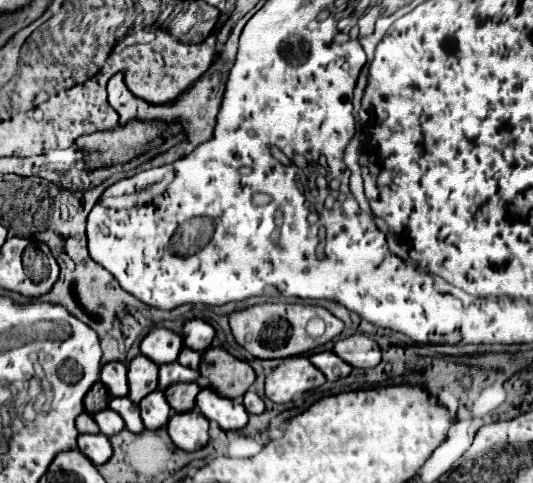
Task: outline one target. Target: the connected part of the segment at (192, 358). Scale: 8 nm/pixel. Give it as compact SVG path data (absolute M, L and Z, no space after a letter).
M182 348L178 362L180 362L182 366L188 366L188 368L192 368L192 370L198 370L198 368L200 368L200 362L202 362L202 356L200 356L198 352L194 352L194 350Z

